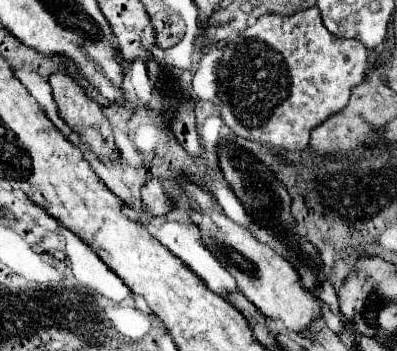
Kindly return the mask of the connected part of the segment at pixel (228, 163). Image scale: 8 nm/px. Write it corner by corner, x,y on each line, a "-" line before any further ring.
220,141
218,163
220,163
224,179
228,181
228,185
232,187
232,191
236,193
236,197
240,199
242,207
252,217
252,221
288,245
288,259
292,259
296,267
314,267
314,259
318,251
312,243
304,243
304,247
300,245
302,241
300,241
300,235
296,233
296,219
292,217
292,211
290,211
292,197
288,195
282,181
278,181
274,173
254,153
246,151
244,147
232,141

